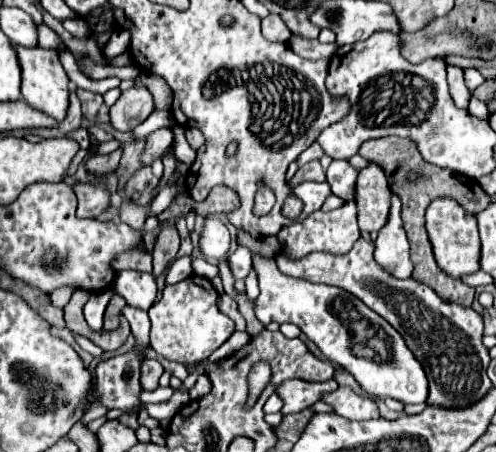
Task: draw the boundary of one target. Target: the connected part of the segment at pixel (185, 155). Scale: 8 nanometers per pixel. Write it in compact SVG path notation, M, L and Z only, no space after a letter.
M176 125L172 131L174 131L174 155L176 155L176 159L192 165L196 159L196 151L188 145L188 141L184 137L184 127Z

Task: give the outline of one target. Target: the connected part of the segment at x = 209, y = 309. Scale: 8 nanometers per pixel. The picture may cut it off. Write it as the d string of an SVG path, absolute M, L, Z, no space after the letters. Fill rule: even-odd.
M198 275L166 285L162 299L148 309L148 315L152 321L150 347L168 361L182 365L196 365L208 359L234 333L234 321L218 309L216 289L208 279Z

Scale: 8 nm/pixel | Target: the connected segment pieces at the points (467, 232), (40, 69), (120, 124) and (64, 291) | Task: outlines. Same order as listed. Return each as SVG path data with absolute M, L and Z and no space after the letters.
M440 197L432 201L426 211L426 229L432 241L436 263L446 275L462 279L464 275L472 275L476 269L480 269L480 237L476 217L462 209L454 199Z
M14 47L18 53L18 61L22 67L22 97L28 105L34 109L54 117L56 121L64 121L70 105L70 91L68 91L68 75L58 59L58 53L54 49L26 49L26 47Z
M132 87L122 91L118 101L110 107L110 123L116 131L128 133L154 111L152 95L146 87Z
M62 287L62 289L56 289L50 293L50 303L54 307L64 307L68 301L70 301L70 295L74 293L74 289L70 287Z

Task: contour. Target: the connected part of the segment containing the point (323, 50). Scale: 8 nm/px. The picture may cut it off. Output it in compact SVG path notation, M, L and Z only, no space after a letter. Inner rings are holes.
M290 37L290 47L294 49L296 55L304 59L330 59L334 51L338 51L336 43L320 43L318 39L306 41L304 37Z

